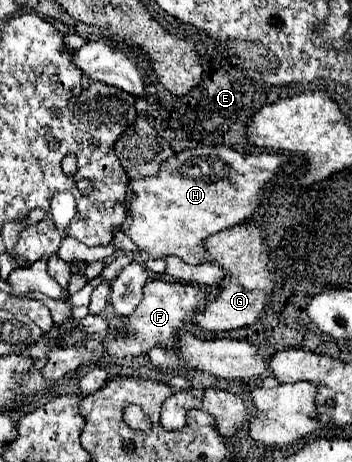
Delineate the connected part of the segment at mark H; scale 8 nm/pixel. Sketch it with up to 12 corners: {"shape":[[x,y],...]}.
{"shape":[[183,150],[129,180],[119,226],[151,258],[207,262],[285,162]]}

